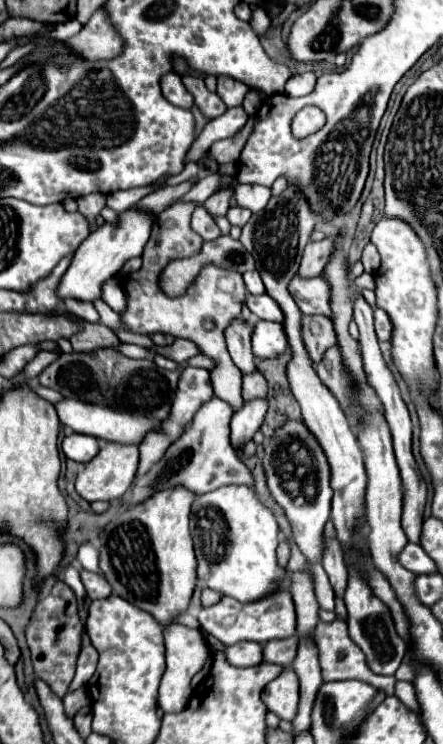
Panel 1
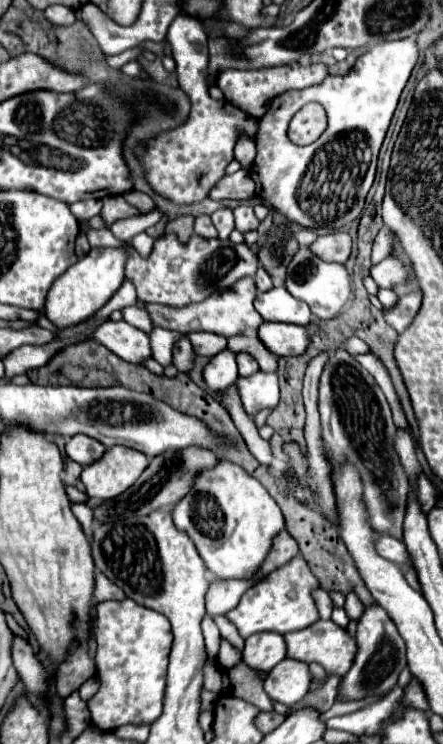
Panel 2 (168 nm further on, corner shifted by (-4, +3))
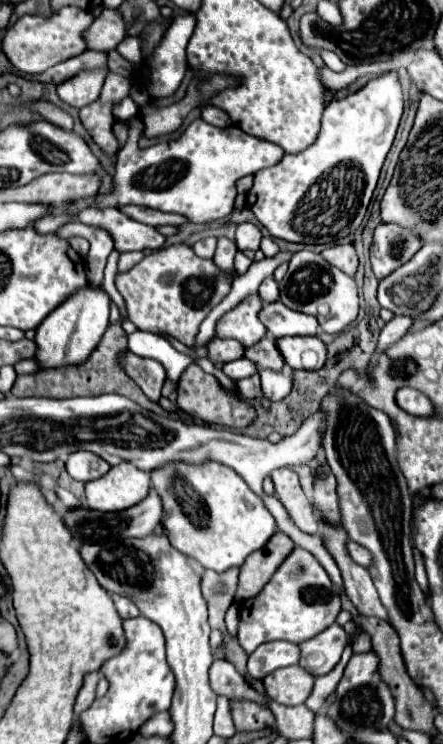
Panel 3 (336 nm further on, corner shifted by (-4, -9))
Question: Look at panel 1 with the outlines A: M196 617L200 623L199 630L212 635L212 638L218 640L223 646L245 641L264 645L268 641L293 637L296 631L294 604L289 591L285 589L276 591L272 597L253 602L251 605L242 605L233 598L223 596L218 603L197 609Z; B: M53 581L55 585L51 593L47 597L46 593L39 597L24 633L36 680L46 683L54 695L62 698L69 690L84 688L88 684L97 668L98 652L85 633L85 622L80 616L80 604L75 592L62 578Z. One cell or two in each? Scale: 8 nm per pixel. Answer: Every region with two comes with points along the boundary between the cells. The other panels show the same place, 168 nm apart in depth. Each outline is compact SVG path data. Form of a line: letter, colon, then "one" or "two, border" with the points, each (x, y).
A: one
B: two, border (85, 633), (75, 663), (74, 676), (68, 686), (70, 689)

